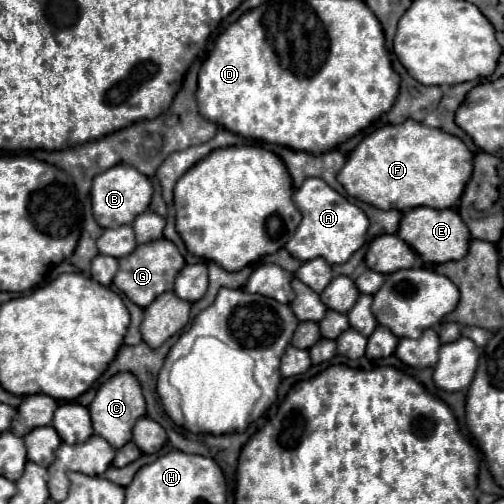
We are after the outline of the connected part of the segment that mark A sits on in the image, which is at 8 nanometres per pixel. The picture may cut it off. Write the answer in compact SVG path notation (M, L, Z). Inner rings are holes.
M307 179L295 193L293 201L297 209L301 211L303 219L291 237L291 241L285 245L285 249L299 261L309 261L315 257L323 257L329 265L345 263L363 243L369 229L369 219L357 205L349 203L343 195L333 191L323 179Z

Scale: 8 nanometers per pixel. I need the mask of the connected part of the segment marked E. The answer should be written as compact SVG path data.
M431 207L411 209L403 215L397 235L403 237L403 241L407 241L407 245L411 245L411 249L425 263L447 263L463 259L469 247L469 229L463 225L459 213L453 209L443 209L443 211Z

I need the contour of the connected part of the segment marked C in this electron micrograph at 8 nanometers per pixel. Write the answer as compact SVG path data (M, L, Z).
M117 373L107 383L103 383L97 391L97 397L89 405L93 431L95 435L103 437L113 449L123 447L127 441L131 441L131 429L139 417L145 415L145 399L139 387L139 381L131 373Z

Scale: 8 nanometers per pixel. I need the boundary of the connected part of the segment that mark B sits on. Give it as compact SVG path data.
M125 163L115 165L93 177L93 187L91 187L93 217L103 229L117 229L119 225L129 225L139 213L143 213L149 207L151 195L153 195L153 185L145 175L141 175L131 165Z

